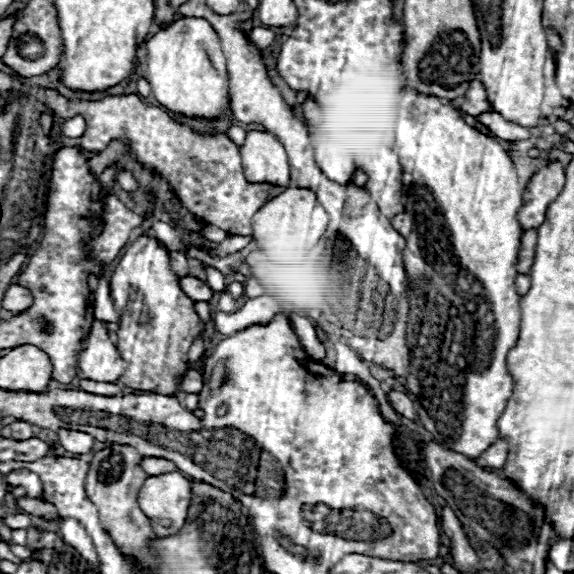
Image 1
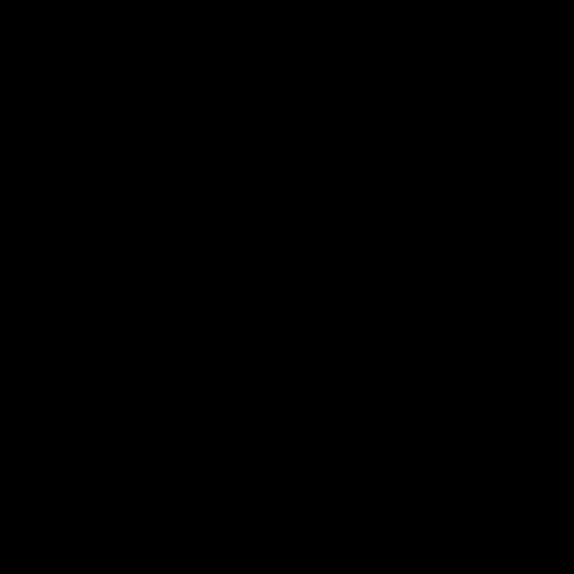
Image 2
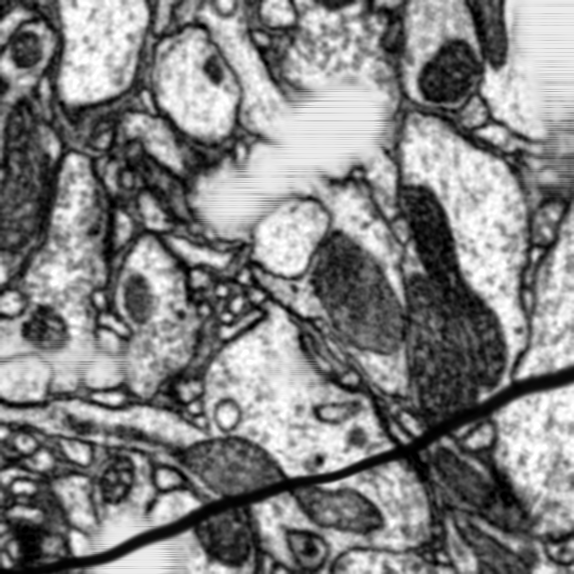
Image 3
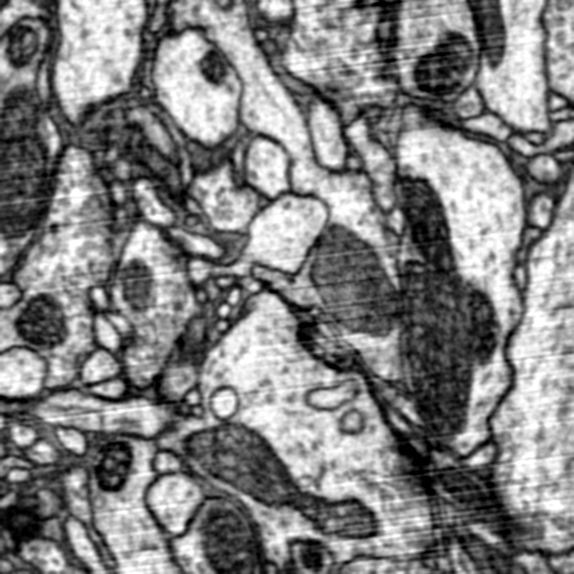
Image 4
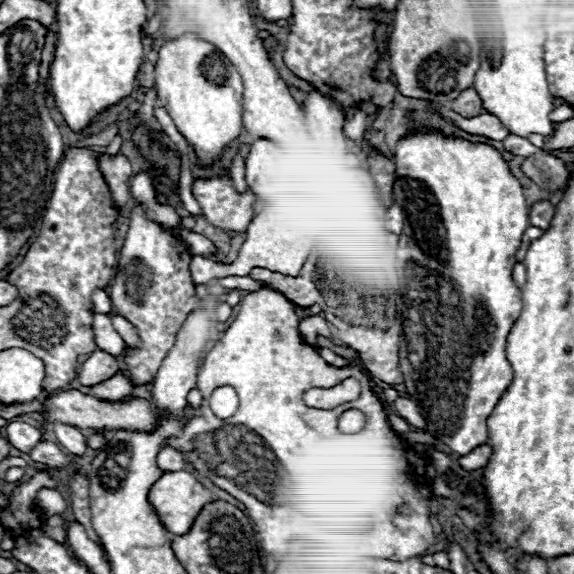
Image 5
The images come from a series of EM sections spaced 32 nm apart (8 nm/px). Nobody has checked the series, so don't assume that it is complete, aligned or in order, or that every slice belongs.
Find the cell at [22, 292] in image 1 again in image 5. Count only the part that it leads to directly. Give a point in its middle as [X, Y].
[0, 293]

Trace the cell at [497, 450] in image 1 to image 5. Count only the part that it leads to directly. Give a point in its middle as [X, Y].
[477, 459]

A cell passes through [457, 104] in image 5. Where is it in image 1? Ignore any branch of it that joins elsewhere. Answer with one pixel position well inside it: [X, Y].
[475, 102]

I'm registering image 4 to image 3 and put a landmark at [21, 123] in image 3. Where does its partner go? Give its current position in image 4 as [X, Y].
[19, 117]

